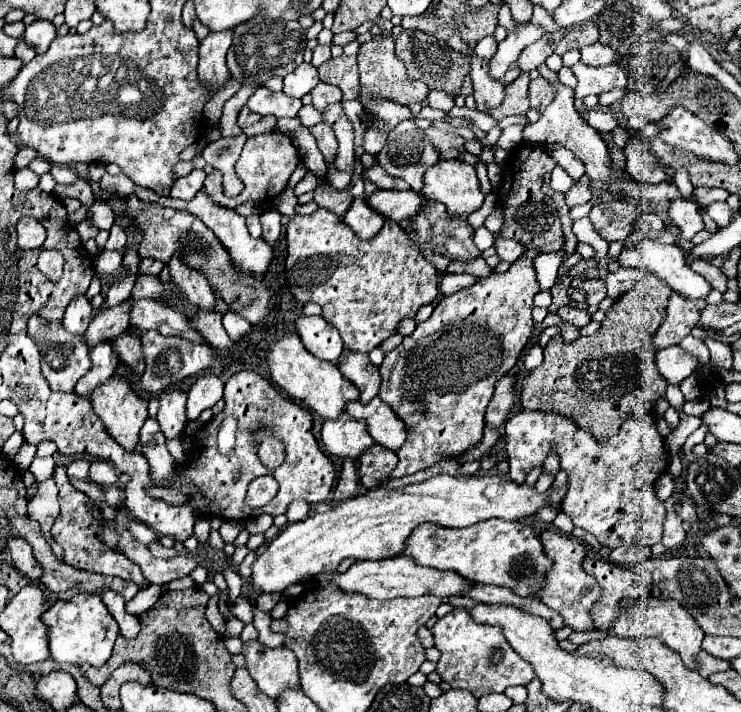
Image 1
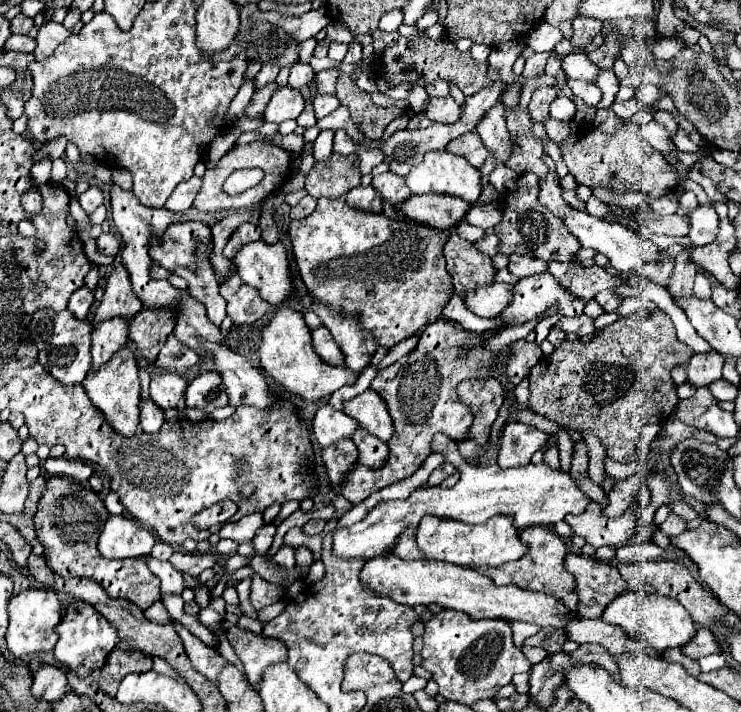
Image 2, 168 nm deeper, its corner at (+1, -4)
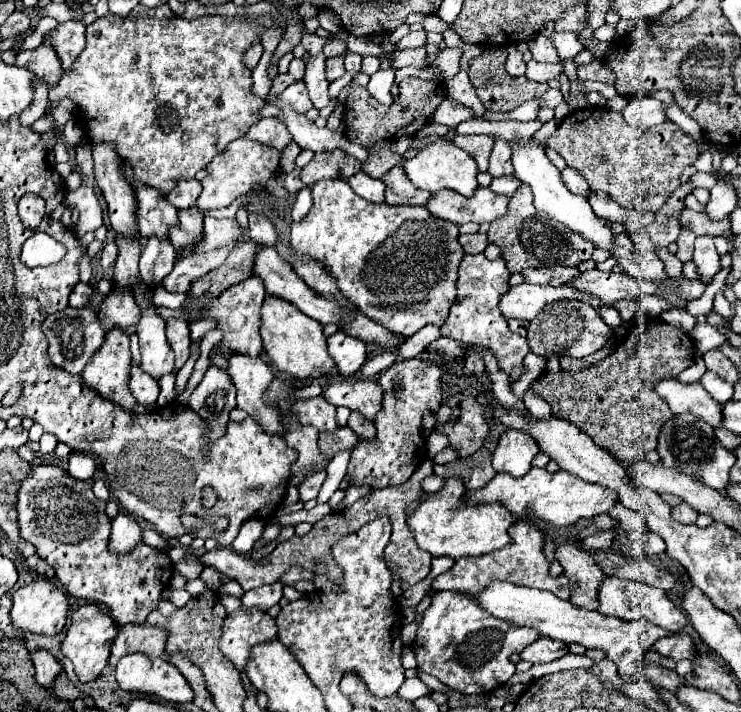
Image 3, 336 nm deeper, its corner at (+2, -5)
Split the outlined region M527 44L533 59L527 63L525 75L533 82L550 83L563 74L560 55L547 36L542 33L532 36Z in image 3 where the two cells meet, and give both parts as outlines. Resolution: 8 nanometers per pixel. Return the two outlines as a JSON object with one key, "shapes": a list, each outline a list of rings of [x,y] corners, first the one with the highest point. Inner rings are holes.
{"shapes":[[[[542,33],[532,36],[530,40],[527,40],[527,44],[533,59],[536,59],[537,62],[561,64],[558,51],[554,48],[549,38]]],[[[536,59],[527,63],[525,75],[533,82],[550,83],[551,79],[558,79],[563,74],[563,64],[537,62]]]]}

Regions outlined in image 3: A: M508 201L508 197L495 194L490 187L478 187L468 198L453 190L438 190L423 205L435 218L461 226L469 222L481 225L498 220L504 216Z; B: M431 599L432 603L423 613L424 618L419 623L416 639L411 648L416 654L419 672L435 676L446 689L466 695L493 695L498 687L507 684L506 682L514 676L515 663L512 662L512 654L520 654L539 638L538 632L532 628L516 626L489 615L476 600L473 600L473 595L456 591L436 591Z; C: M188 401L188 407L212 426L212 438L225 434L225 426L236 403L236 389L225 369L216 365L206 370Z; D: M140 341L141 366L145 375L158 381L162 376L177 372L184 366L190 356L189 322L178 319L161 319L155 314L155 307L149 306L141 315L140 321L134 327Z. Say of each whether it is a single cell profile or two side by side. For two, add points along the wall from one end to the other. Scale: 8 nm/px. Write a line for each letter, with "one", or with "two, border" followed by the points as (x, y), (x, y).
A: one
B: one
C: one
D: two, border (166, 320), (164, 333), (174, 356), (175, 371)

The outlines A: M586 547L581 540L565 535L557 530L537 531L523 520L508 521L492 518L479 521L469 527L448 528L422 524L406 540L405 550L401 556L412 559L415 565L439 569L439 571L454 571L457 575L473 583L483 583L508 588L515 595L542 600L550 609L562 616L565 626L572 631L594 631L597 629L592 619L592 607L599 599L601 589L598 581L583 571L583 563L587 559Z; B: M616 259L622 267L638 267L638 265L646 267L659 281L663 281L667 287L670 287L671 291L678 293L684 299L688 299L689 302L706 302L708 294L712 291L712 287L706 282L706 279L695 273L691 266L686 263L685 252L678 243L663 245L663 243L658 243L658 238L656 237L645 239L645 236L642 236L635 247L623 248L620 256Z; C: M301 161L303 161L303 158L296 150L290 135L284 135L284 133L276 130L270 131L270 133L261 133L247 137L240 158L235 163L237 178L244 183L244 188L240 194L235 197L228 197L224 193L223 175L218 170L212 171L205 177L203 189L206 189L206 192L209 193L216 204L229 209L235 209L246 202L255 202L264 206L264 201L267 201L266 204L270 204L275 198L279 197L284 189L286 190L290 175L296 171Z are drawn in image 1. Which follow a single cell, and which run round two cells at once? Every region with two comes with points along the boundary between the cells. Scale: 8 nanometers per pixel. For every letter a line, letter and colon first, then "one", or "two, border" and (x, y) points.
A: two, border (541, 531), (539, 540), (545, 554), (552, 561), (542, 583), (541, 599)
B: one
C: one

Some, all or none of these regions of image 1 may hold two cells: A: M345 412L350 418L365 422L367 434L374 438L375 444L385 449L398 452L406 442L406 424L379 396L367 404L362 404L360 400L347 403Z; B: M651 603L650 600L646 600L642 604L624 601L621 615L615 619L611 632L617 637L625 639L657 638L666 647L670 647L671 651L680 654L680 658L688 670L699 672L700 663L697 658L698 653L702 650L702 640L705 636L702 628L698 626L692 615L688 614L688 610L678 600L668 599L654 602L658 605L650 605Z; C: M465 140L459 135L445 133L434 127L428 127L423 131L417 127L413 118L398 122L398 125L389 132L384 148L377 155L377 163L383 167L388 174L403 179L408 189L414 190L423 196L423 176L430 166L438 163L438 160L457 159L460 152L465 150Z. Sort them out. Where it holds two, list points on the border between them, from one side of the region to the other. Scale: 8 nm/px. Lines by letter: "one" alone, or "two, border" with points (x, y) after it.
A: one
B: one
C: two, border (424, 131), (429, 141), (437, 150), (439, 159)

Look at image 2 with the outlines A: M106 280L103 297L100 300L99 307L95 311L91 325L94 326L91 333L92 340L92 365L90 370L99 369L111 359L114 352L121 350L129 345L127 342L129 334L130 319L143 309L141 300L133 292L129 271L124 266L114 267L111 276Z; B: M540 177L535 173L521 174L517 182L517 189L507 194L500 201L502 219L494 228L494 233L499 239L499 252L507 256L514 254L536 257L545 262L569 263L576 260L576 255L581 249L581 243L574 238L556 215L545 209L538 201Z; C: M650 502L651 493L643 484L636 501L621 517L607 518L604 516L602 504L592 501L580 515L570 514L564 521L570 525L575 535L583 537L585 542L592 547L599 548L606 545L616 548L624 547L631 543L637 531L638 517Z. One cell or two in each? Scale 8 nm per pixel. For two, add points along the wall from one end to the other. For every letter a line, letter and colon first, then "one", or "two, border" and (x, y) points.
A: two, border (129, 319), (126, 317), (107, 318), (94, 326)
B: one
C: one

